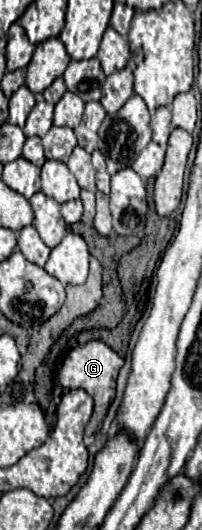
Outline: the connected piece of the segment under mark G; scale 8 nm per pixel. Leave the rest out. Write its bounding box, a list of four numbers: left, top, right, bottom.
[58,341,124,431]

